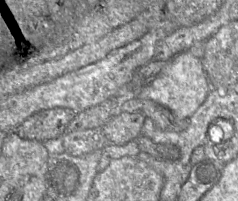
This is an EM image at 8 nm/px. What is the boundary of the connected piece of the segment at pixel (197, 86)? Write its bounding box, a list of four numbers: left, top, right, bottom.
[120,51,211,118]

